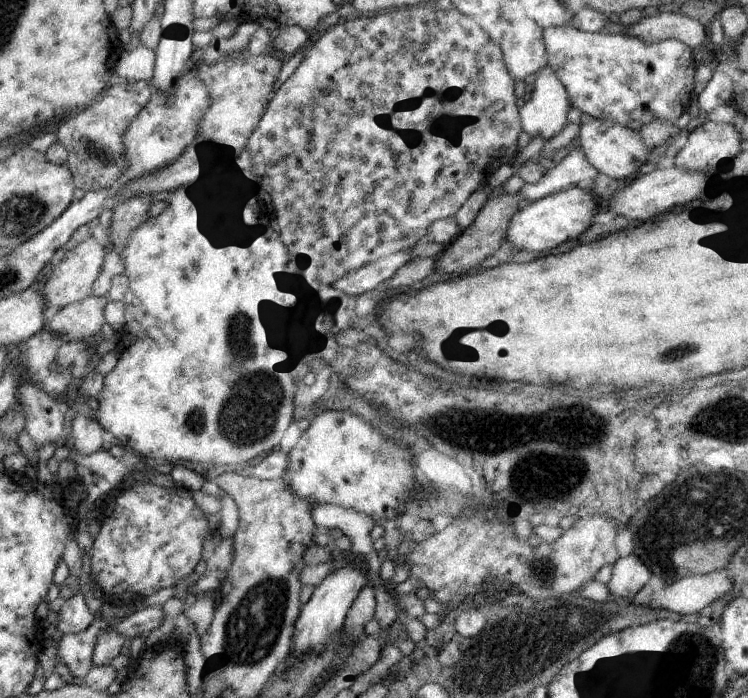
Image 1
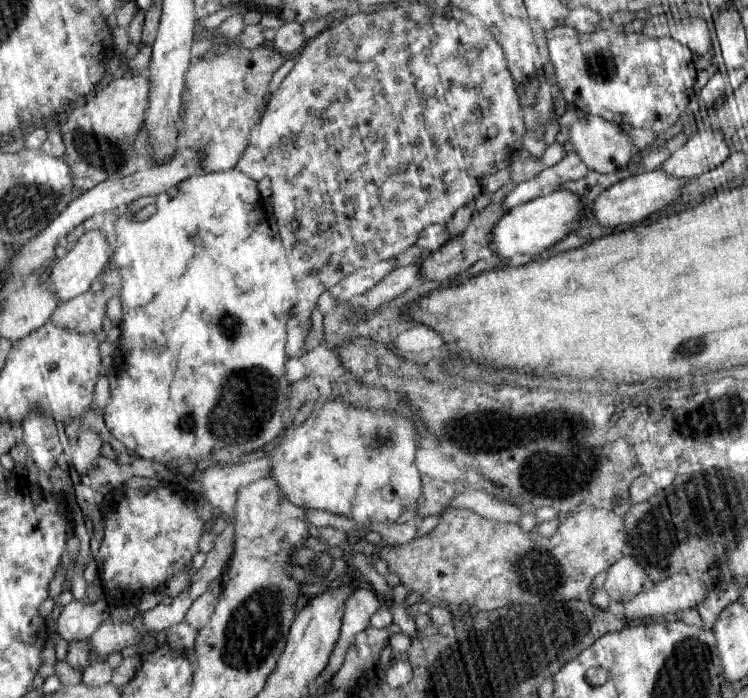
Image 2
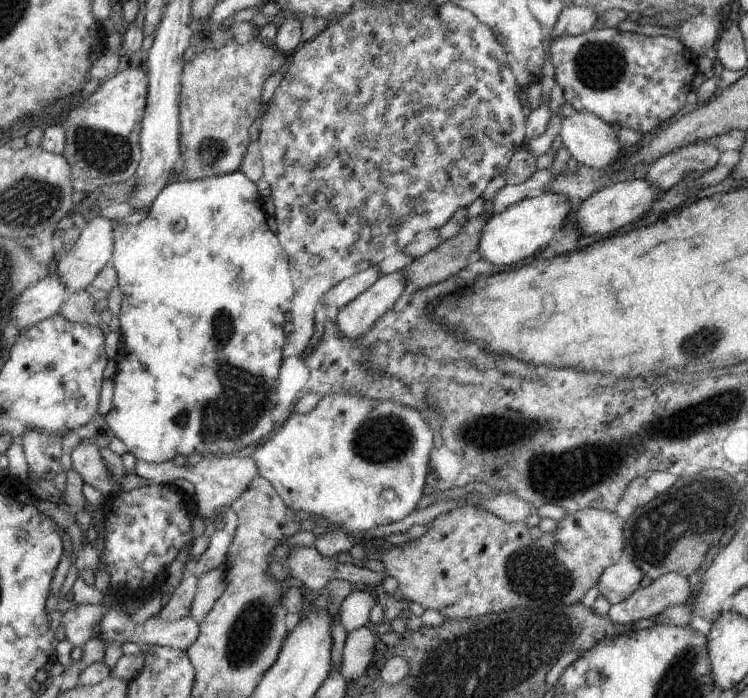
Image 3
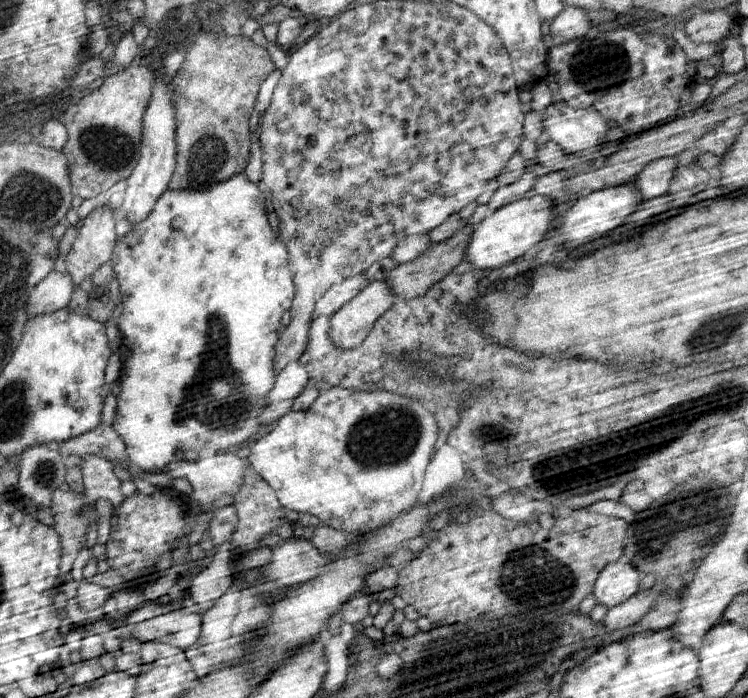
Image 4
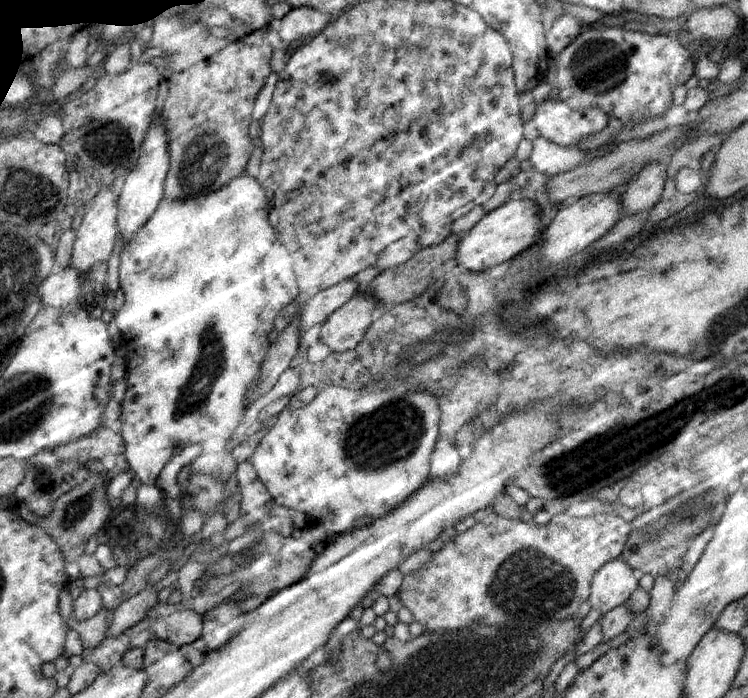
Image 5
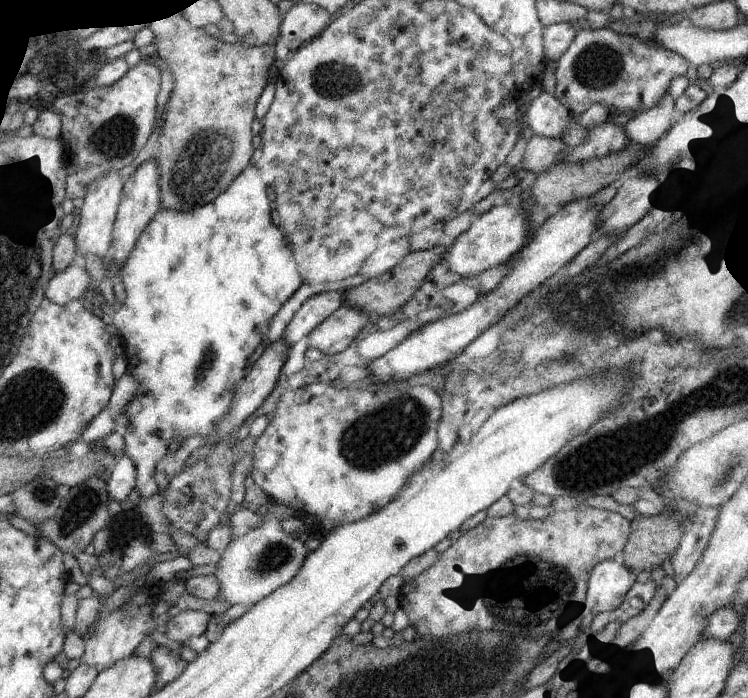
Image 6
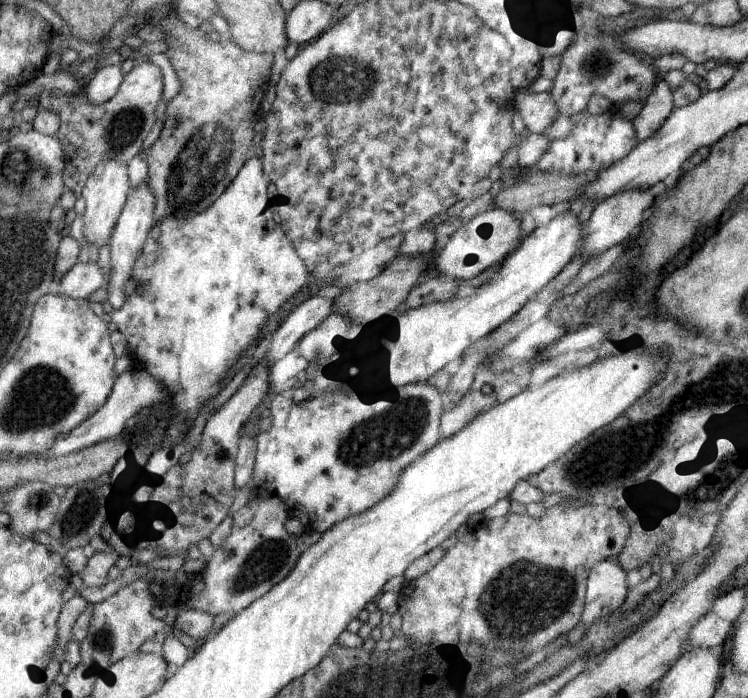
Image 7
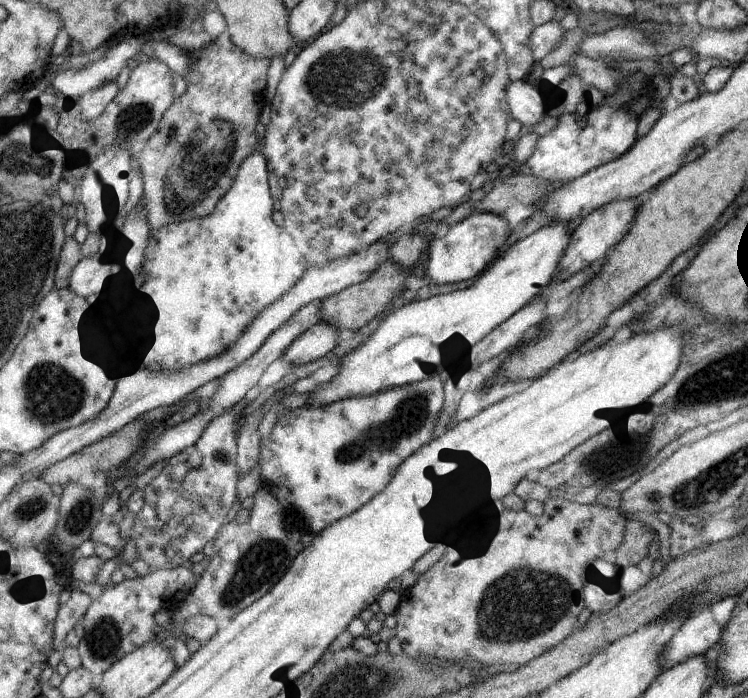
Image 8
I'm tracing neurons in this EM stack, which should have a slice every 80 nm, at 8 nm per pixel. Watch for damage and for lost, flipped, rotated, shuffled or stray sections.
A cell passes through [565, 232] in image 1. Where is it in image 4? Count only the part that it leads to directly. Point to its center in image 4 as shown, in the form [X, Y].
[497, 240]

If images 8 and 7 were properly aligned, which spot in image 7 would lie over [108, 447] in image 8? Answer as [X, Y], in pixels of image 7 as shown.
[108, 447]

